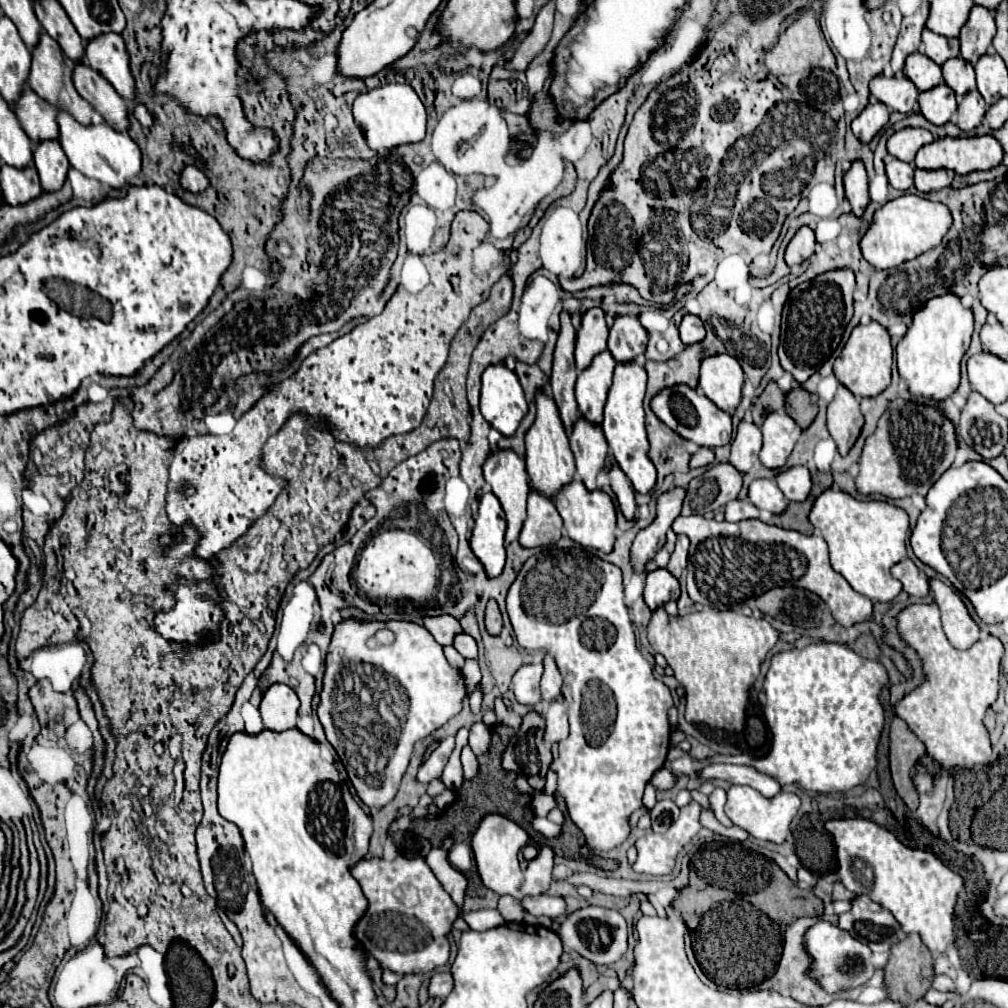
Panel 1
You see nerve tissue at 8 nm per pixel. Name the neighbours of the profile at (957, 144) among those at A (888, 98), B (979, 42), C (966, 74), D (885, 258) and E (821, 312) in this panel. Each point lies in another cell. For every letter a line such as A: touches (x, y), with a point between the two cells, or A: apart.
A: apart
B: apart
C: apart
D: apart
E: apart

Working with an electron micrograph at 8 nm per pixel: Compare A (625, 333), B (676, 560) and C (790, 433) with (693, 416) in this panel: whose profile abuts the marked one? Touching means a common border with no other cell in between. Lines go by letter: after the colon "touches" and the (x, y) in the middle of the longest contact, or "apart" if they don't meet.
A: apart
B: apart
C: apart

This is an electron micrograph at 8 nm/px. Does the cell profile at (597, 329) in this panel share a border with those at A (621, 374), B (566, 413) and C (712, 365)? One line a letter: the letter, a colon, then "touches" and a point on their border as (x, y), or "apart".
A: apart
B: touches (573, 353)
C: apart

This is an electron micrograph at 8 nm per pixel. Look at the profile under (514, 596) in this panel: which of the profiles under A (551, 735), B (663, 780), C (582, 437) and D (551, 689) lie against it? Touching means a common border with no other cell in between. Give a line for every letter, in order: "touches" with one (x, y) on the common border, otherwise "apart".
A: touches (568, 722)
B: touches (654, 772)
C: apart
D: touches (558, 670)

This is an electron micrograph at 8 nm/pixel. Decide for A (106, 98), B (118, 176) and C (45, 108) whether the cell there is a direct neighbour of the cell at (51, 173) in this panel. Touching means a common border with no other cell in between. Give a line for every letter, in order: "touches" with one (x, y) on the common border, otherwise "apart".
A: apart
B: touches (64, 152)
C: touches (45, 139)

